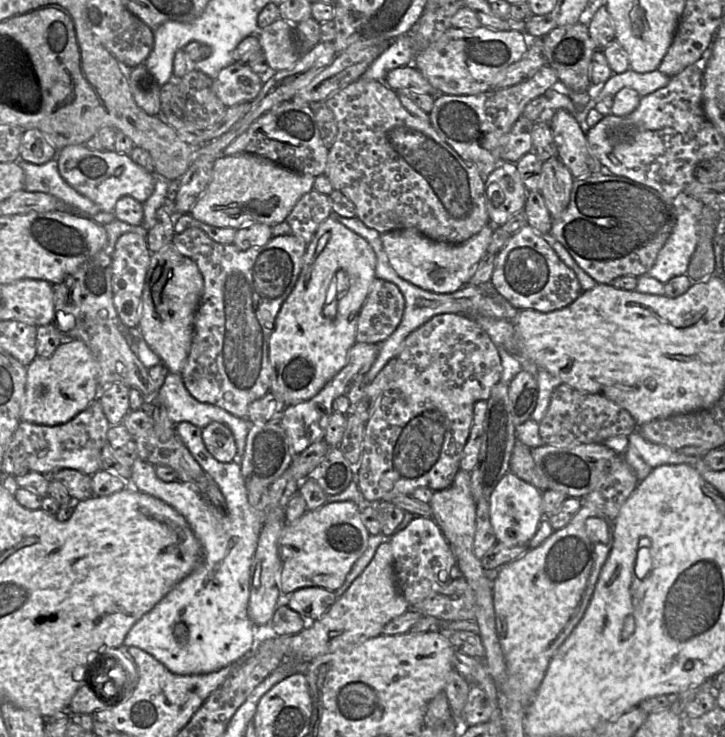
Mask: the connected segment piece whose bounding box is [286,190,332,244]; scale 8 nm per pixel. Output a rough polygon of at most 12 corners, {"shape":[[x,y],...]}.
{"shape":[[311,190],[286,221],[308,244],[331,213],[329,195]]}

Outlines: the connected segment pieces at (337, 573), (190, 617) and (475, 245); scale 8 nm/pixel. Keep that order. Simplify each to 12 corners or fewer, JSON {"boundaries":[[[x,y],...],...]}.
{"boundaries":[[[352,501],[285,525],[280,591],[336,591],[369,536]],[[202,429],[176,434],[227,504],[137,458],[129,485],[180,513],[197,567],[129,630],[179,675],[255,647],[250,573],[264,513]],[[495,226],[467,241],[415,228],[381,234],[404,280],[435,293],[469,285]]]}

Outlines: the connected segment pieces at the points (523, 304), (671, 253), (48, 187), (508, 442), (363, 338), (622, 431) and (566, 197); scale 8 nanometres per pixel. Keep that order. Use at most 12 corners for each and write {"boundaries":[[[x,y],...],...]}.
{"boundaries":[[[528,224],[496,255],[489,282],[516,309],[542,313],[583,292]],[[676,207],[676,223],[647,273],[662,284],[687,273],[697,218]],[[56,158],[35,165],[19,160],[24,190],[62,200],[92,218],[98,205],[60,175]],[[509,385],[487,400],[478,462],[470,473],[476,502],[510,471],[517,441]],[[376,278],[356,342],[380,344],[398,327],[405,299]],[[561,384],[539,422],[545,444],[635,432],[608,398]],[[558,156],[542,162],[547,209],[559,218],[574,178]]]}

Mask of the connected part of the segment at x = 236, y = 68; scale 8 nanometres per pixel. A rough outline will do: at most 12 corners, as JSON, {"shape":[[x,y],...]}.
{"shape":[[233,63],[212,88],[230,108],[256,99],[263,84],[249,65]]}

